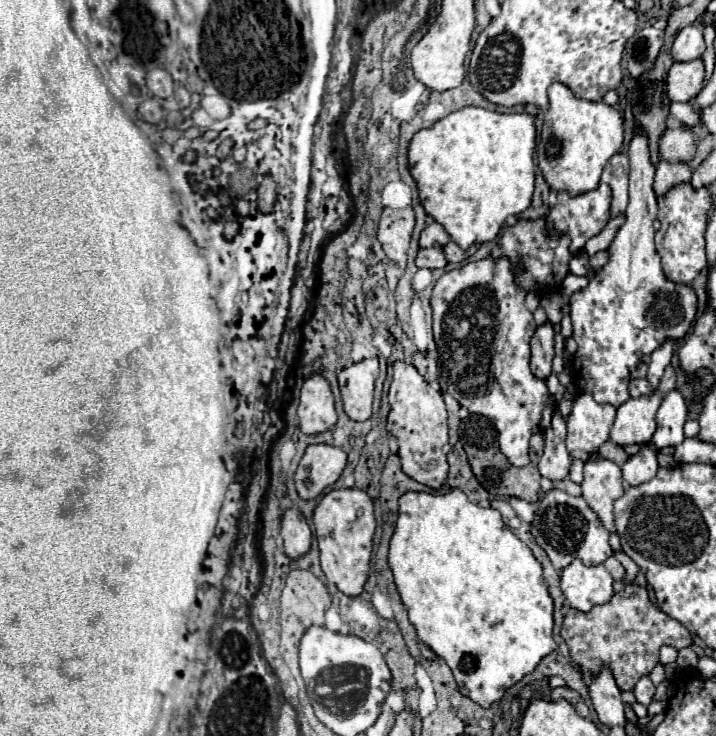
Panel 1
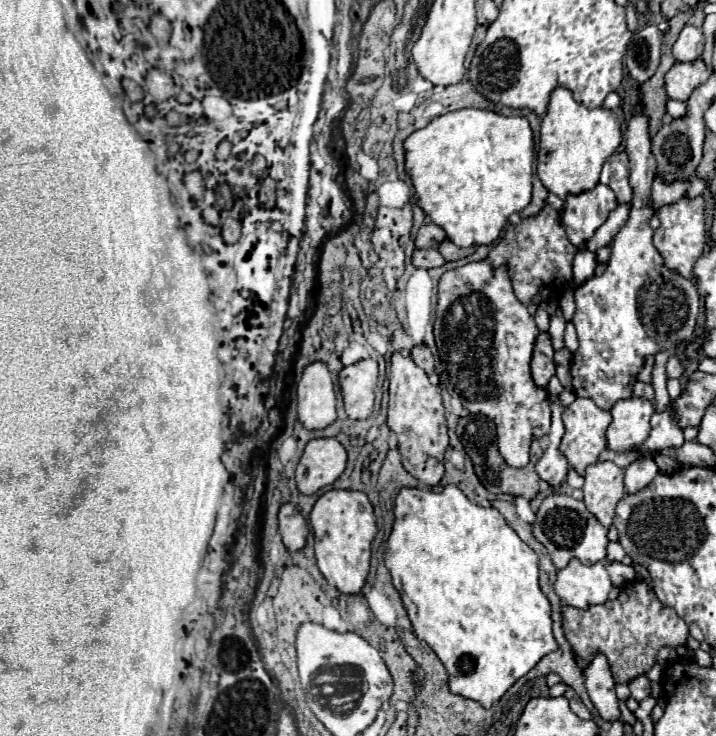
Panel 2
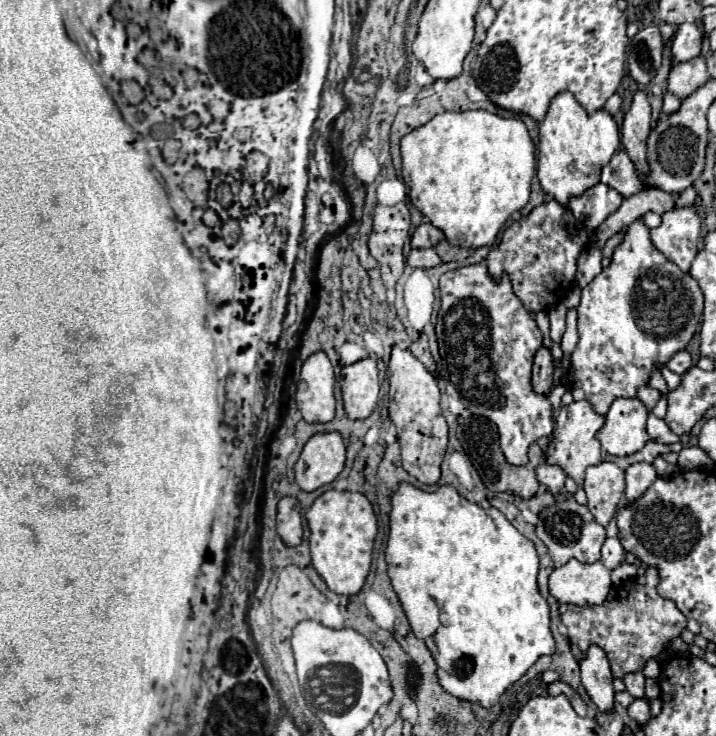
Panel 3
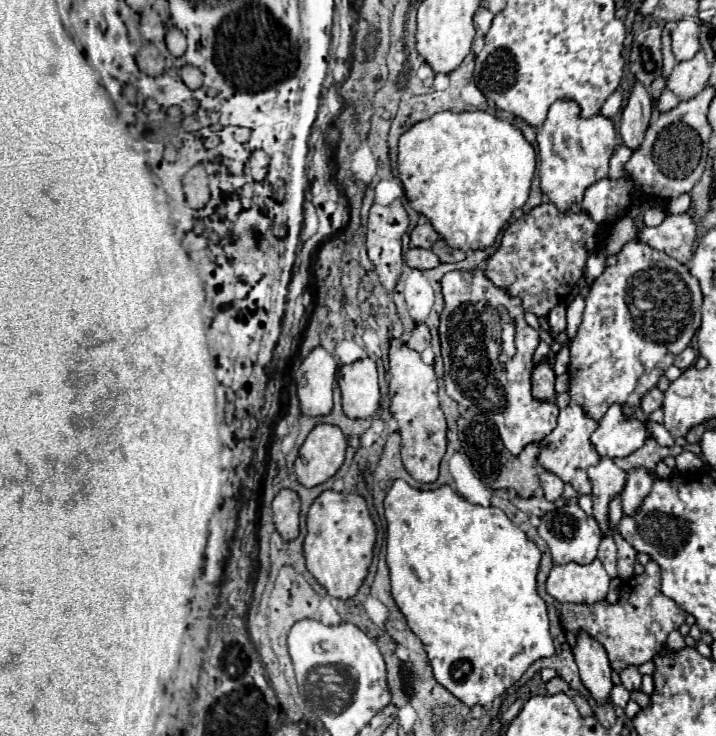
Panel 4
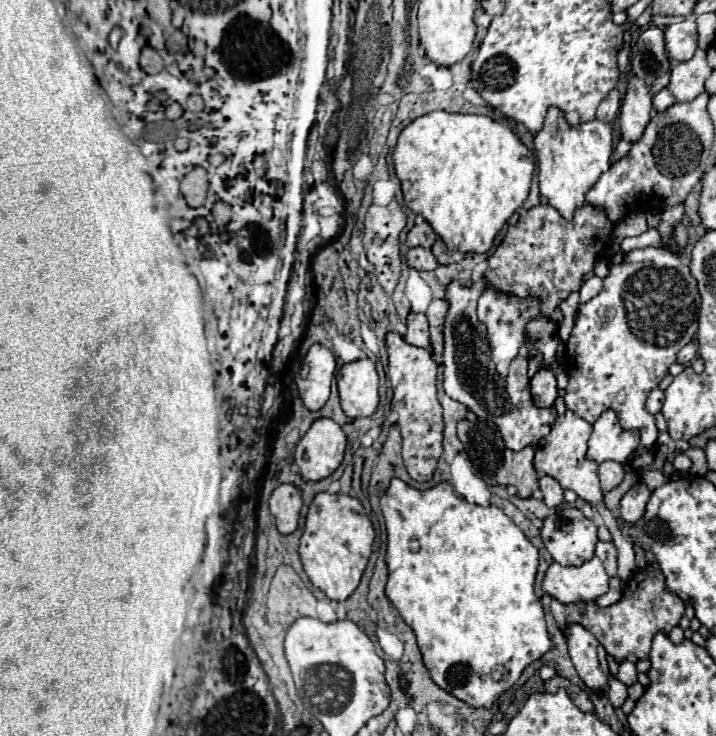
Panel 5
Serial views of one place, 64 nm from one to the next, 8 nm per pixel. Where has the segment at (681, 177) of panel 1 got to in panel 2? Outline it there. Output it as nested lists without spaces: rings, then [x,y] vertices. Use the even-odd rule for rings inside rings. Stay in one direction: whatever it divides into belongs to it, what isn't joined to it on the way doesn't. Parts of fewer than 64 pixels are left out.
[[[656,178],[654,184],[652,184],[648,200],[650,200],[652,208],[658,212],[658,208],[662,208],[664,204],[674,204],[676,200],[680,200],[680,196],[686,194],[686,188],[688,188],[688,180],[664,184],[660,178]]]

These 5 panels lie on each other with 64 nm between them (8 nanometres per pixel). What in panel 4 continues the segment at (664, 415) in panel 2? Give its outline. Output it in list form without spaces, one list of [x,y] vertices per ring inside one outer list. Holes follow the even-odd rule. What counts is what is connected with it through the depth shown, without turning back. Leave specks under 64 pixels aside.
[[[650,422],[650,432],[652,432],[654,440],[656,440],[660,446],[672,446],[672,444],[674,444],[674,438],[670,436],[670,432],[668,432],[662,424]]]

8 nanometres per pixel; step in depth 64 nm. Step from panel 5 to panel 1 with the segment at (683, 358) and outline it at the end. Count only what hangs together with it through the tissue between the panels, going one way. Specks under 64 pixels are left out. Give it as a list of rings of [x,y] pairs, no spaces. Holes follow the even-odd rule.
[[[670,364],[658,390],[654,390],[650,396],[630,398],[622,406],[618,406],[616,420],[610,430],[610,442],[618,446],[648,442],[656,430],[654,416],[664,396],[674,388],[674,384],[676,384],[676,368]]]

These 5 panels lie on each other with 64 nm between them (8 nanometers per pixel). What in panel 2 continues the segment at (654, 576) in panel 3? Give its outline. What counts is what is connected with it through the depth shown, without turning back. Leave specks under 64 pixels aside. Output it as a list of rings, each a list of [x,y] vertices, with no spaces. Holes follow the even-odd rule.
[[[632,580],[624,584],[616,600],[606,600],[600,606],[584,610],[564,606],[562,626],[574,654],[578,654],[586,664],[596,652],[606,654],[614,680],[622,684],[628,684],[628,680],[640,674],[646,674],[656,662],[656,654],[662,646],[676,648],[686,644],[688,638],[686,622],[676,614],[674,608],[660,604],[646,580]]]

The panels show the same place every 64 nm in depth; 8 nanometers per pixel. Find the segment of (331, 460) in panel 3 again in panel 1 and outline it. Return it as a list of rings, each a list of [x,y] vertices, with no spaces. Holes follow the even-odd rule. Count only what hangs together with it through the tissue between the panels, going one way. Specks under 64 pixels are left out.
[[[310,444],[306,448],[306,452],[296,468],[296,476],[294,476],[296,490],[298,490],[300,498],[312,500],[312,498],[320,496],[326,486],[332,486],[340,478],[344,466],[346,466],[346,452],[342,448],[330,446],[330,444]]]

